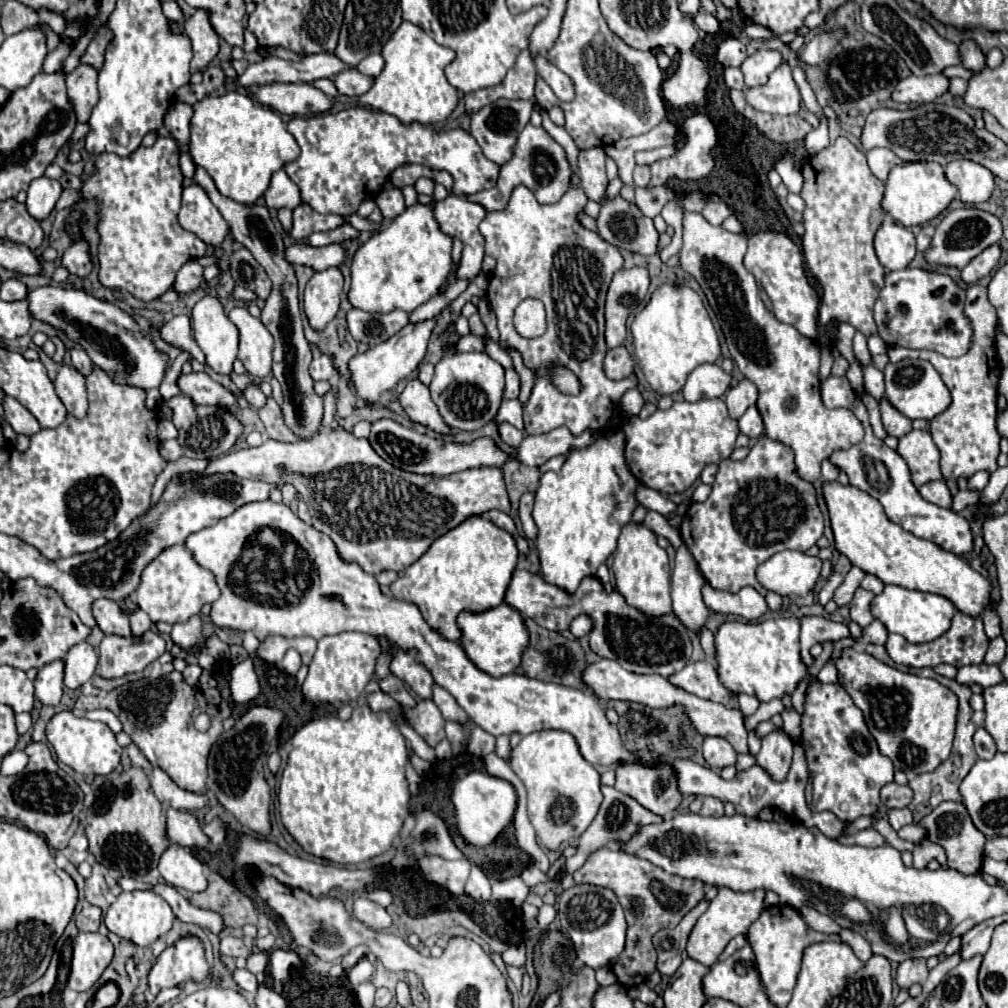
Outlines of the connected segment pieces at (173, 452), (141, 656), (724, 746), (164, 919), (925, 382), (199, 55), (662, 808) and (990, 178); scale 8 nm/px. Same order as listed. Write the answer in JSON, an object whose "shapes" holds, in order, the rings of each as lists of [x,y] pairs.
{"shapes":[[[[166,440],[166,442],[162,442],[160,444],[160,456],[164,460],[168,460],[168,462],[178,460],[182,456],[182,448],[180,448],[178,440]]],[[[146,632],[142,640],[104,636],[98,648],[98,674],[102,678],[120,678],[144,670],[166,652],[166,644],[156,632]]],[[[708,736],[704,740],[704,758],[710,768],[726,768],[736,764],[736,752],[730,746],[728,740],[722,740],[718,736]]],[[[152,890],[122,892],[104,916],[104,924],[110,932],[114,932],[138,946],[148,946],[154,940],[158,940],[158,936],[166,934],[172,928],[172,922],[174,922],[174,914],[172,914],[170,904]]],[[[902,360],[896,364],[888,364],[884,368],[884,382],[886,382],[886,400],[904,416],[910,420],[924,418],[932,420],[940,412],[944,412],[950,406],[950,392],[946,384],[942,382],[936,368],[926,360]]],[[[196,10],[190,18],[186,18],[182,34],[188,36],[192,42],[194,58],[190,62],[190,72],[194,74],[204,70],[212,62],[212,58],[218,54],[218,44],[220,44],[220,38],[208,20],[208,12]]],[[[620,764],[616,768],[614,788],[632,796],[638,804],[656,816],[670,816],[682,802],[682,794],[676,786],[676,776],[670,766],[642,766]]],[[[954,160],[944,166],[944,174],[948,182],[958,188],[960,200],[968,206],[986,202],[994,190],[994,174],[972,160]]]]}

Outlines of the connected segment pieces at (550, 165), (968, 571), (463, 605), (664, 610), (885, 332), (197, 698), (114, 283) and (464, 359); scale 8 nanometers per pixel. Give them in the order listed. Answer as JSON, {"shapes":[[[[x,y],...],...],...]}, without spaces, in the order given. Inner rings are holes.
{"shapes":[[[[528,124],[520,132],[520,136],[514,144],[512,158],[500,166],[500,176],[498,176],[498,182],[494,188],[482,190],[478,194],[464,196],[464,198],[484,206],[486,212],[498,212],[508,206],[512,190],[520,184],[526,186],[528,190],[532,190],[540,204],[558,202],[562,198],[562,192],[566,192],[566,188],[570,188],[570,164],[566,160],[566,152],[562,152],[562,146],[556,140],[550,140],[550,134],[542,126],[536,128],[536,126]]],[[[836,480],[834,482],[824,482],[822,490],[824,490],[824,500],[826,500],[826,506],[828,506],[828,514],[830,514],[830,524],[832,524],[832,530],[834,530],[836,548],[838,548],[840,554],[848,556],[852,564],[856,564],[858,568],[862,568],[868,574],[878,576],[884,584],[896,584],[896,586],[910,588],[910,590],[940,594],[948,600],[952,600],[954,606],[958,608],[958,612],[962,612],[966,616],[980,616],[986,608],[992,606],[992,584],[990,584],[988,578],[984,578],[980,572],[972,570],[972,566],[968,562],[964,562],[960,556],[938,548],[930,540],[916,538],[914,534],[906,532],[898,524],[892,524],[886,518],[882,504],[876,498],[872,498],[868,492],[862,492],[860,488],[856,488],[852,484],[842,486]]],[[[472,516],[470,520],[462,522],[458,528],[450,530],[446,536],[440,536],[420,560],[408,566],[404,574],[396,582],[390,584],[390,592],[398,596],[400,600],[410,600],[418,604],[424,620],[434,630],[442,632],[442,636],[446,636],[448,640],[460,640],[462,632],[456,624],[458,614],[460,612],[484,612],[494,606],[500,606],[504,602],[504,594],[512,580],[516,562],[518,562],[518,550],[516,550],[514,538],[502,528],[498,528],[496,524],[492,524],[488,518]]],[[[630,522],[628,526],[622,528],[618,548],[612,554],[610,570],[616,580],[616,590],[624,596],[628,606],[640,610],[646,616],[664,616],[672,612],[668,554],[658,546],[654,532],[650,532],[646,526]]],[[[918,268],[890,272],[874,306],[878,334],[888,346],[926,348],[944,356],[962,356],[970,348],[970,324],[962,316],[964,298],[964,288],[944,274]]],[[[172,672],[160,676],[158,680],[146,682],[128,682],[110,690],[106,696],[80,696],[76,702],[76,710],[94,710],[108,708],[112,710],[120,722],[124,724],[124,732],[132,738],[132,742],[142,750],[142,754],[150,760],[150,764],[158,764],[168,776],[188,792],[204,792],[206,790],[206,760],[210,748],[222,734],[222,718],[216,708],[202,700],[200,690],[188,686],[182,674]],[[198,710],[212,714],[212,726],[208,732],[198,732],[194,728],[194,714]]],[[[158,138],[154,146],[140,146],[126,158],[104,152],[94,158],[94,166],[96,172],[82,184],[82,198],[98,202],[98,280],[104,288],[126,290],[142,302],[160,300],[164,292],[172,290],[180,266],[188,260],[202,258],[206,252],[206,244],[196,234],[184,230],[176,220],[184,182],[184,176],[178,166],[176,140]]],[[[458,352],[444,356],[436,364],[434,380],[430,384],[432,400],[436,402],[438,410],[446,424],[456,430],[478,430],[486,426],[492,416],[498,412],[502,402],[502,388],[504,388],[504,368],[492,360],[486,352]]]]}

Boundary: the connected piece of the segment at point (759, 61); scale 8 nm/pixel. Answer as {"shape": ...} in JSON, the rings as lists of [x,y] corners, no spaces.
{"shape":[[[758,50],[752,56],[748,56],[740,66],[746,86],[752,88],[764,84],[766,76],[770,76],[770,72],[774,72],[774,68],[778,68],[780,62],[782,62],[780,50]]]}

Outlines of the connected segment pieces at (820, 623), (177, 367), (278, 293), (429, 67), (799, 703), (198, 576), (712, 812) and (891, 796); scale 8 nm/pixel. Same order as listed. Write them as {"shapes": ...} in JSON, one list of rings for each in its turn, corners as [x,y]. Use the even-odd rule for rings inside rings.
{"shapes":[[[[802,616],[802,630],[800,630],[800,646],[802,646],[802,660],[810,667],[814,657],[809,657],[810,646],[816,642],[834,640],[836,642],[836,622],[826,620],[822,616]]],[[[183,350],[174,359],[159,386],[159,392],[161,394],[162,399],[168,400],[173,396],[180,394],[177,380],[179,375],[181,374],[183,364],[191,358],[192,355],[189,352]]],[[[196,166],[196,174],[194,174],[194,182],[198,182],[210,196],[210,200],[214,202],[214,206],[220,210],[222,218],[228,222],[230,226],[230,234],[236,242],[244,244],[252,256],[258,260],[258,264],[266,270],[266,274],[272,280],[272,294],[268,296],[268,300],[264,302],[262,308],[262,324],[268,328],[268,332],[274,338],[274,350],[272,350],[272,358],[274,358],[274,366],[272,366],[272,374],[274,378],[280,382],[282,392],[284,392],[284,404],[282,404],[282,414],[284,414],[284,422],[286,426],[298,436],[298,438],[312,438],[318,428],[320,428],[320,420],[322,420],[322,398],[314,392],[312,384],[314,380],[308,374],[308,366],[312,360],[312,352],[308,348],[308,342],[304,338],[304,330],[302,330],[302,318],[300,318],[300,306],[298,306],[298,286],[296,286],[296,274],[292,264],[286,262],[286,258],[282,256],[284,252],[284,242],[282,242],[282,232],[276,230],[276,226],[270,220],[268,208],[260,206],[260,204],[238,204],[234,200],[226,200],[226,196],[222,196],[216,188],[214,182],[210,180],[210,176],[206,176],[204,168]]],[[[402,22],[398,30],[390,36],[390,40],[382,48],[382,58],[384,58],[384,70],[382,74],[374,80],[372,88],[358,96],[358,98],[346,98],[338,96],[334,82],[330,78],[326,80],[316,80],[314,86],[320,88],[326,96],[332,100],[340,102],[354,102],[354,104],[366,104],[374,110],[388,112],[396,116],[402,122],[422,122],[422,124],[436,124],[452,114],[452,110],[458,104],[458,92],[454,86],[448,84],[444,76],[444,68],[454,60],[454,50],[440,46],[434,42],[422,28],[418,28],[412,22]]],[[[802,680],[802,684],[796,688],[796,692],[792,694],[792,704],[794,710],[802,716],[804,714],[804,690],[806,690],[806,680]]],[[[176,544],[166,548],[162,556],[158,556],[150,566],[146,566],[146,572],[142,574],[140,586],[134,592],[136,604],[154,620],[162,620],[168,624],[186,622],[190,616],[200,614],[202,604],[214,602],[218,598],[218,584],[214,584],[214,576],[206,572],[186,550],[184,544]]],[[[704,798],[704,806],[700,810],[700,816],[724,816],[724,804],[718,798]]],[[[890,782],[882,788],[880,792],[882,796],[882,804],[892,810],[892,808],[904,808],[910,804],[912,800],[912,792],[910,792],[910,786],[900,786],[896,782]]]]}

